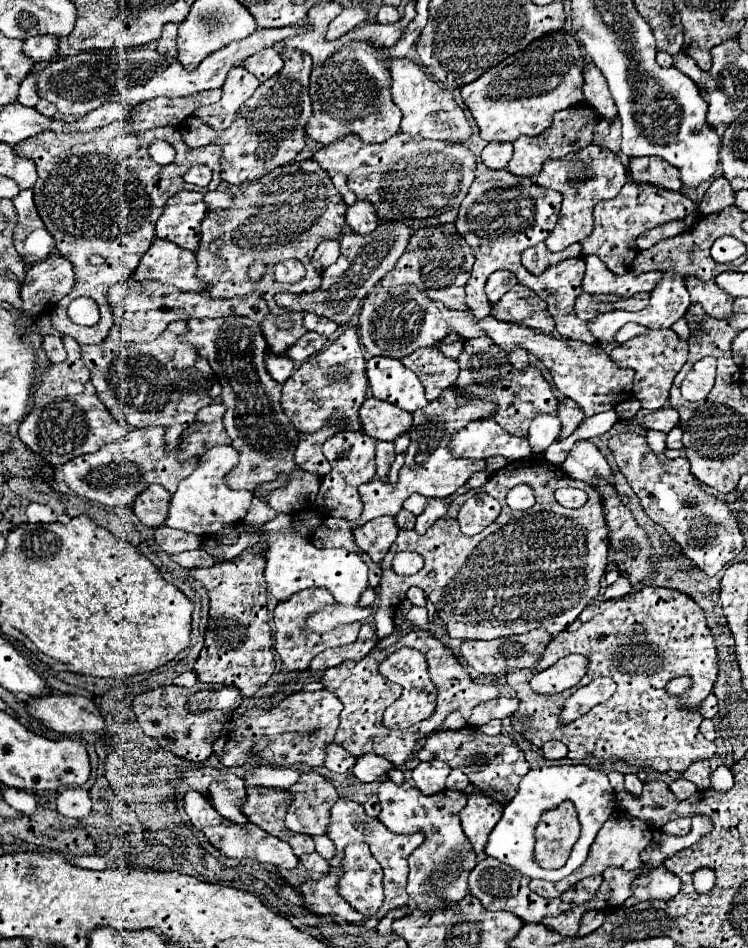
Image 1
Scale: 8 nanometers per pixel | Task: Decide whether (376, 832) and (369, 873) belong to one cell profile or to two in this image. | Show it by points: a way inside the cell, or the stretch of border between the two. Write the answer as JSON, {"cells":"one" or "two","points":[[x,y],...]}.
{"cells":"two","points":[[341,869],[344,850],[352,842],[365,842],[371,850],[370,853],[382,867],[384,899],[375,915],[369,917]]}

